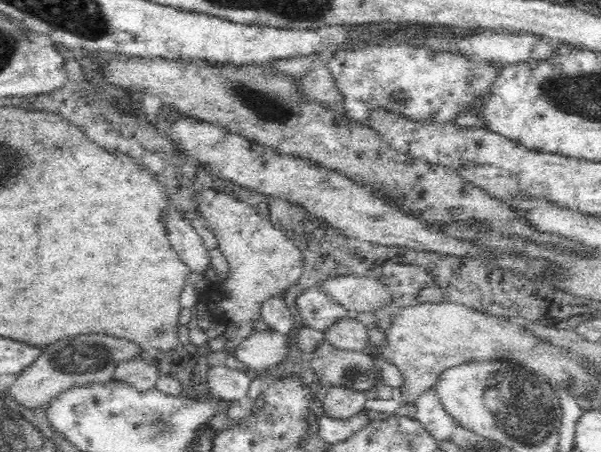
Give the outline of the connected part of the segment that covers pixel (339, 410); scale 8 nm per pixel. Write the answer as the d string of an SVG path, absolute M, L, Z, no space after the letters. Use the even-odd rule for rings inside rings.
M327 386L320 396L324 414L336 419L350 419L366 408L366 394L347 387Z

